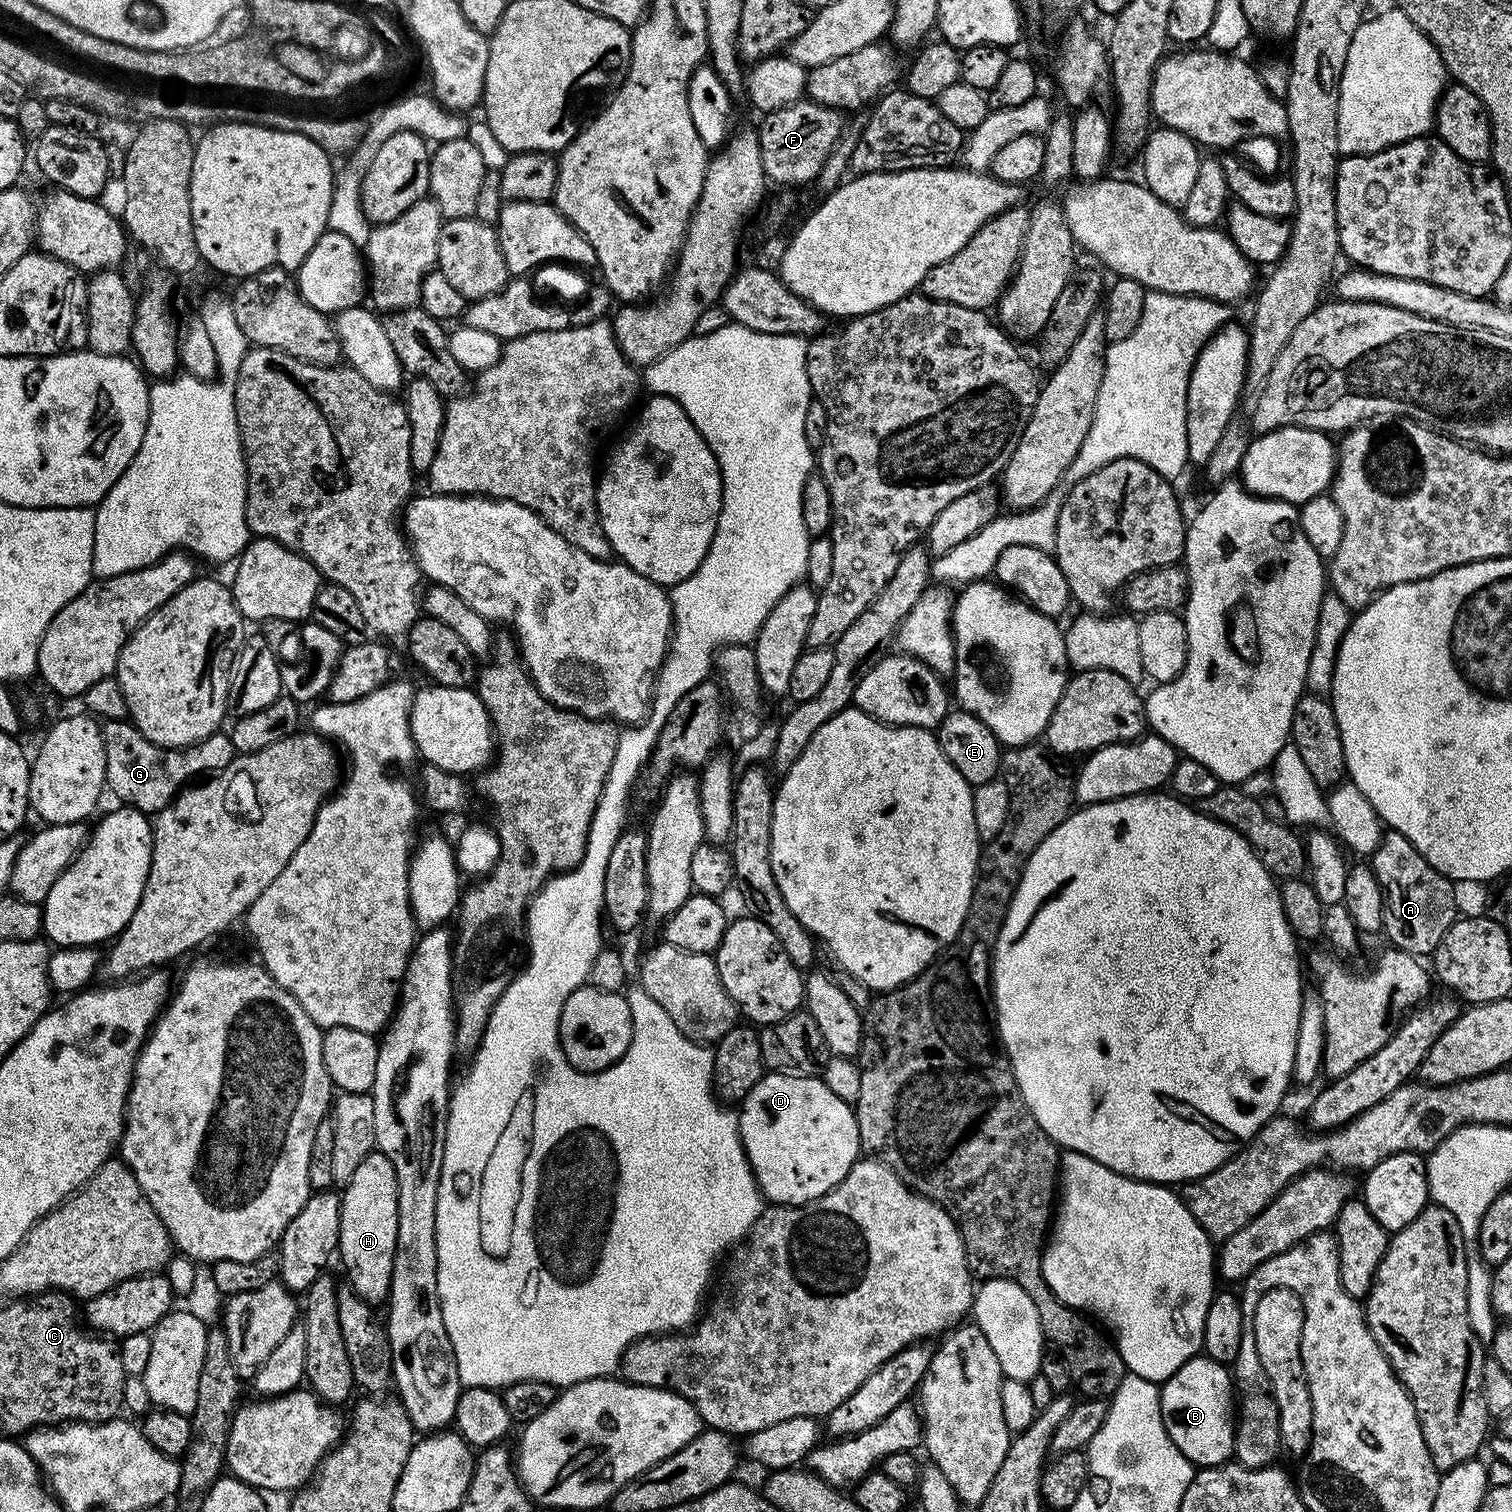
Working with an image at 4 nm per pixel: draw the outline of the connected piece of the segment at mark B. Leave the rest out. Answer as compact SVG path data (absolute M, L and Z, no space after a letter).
M1203 1354L1196 1356L1163 1381L1159 1393L1166 1434L1191 1464L1197 1469L1216 1468L1233 1459L1238 1408L1234 1403L1234 1376L1225 1365Z

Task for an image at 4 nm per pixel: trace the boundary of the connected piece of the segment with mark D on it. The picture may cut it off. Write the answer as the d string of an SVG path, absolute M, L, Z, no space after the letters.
M769 1071L752 1087L750 1094L744 1097L738 1108L738 1119L740 1122L740 1141L744 1147L748 1165L752 1167L756 1185L760 1187L761 1197L772 1206L808 1204L811 1200L822 1198L822 1194L834 1190L838 1186L838 1182L842 1182L842 1178L846 1178L846 1174L850 1174L850 1170L862 1156L860 1139L858 1138L858 1122L856 1121L853 1105L842 1102L842 1098L838 1098L838 1094L833 1094L824 1085L823 1079L816 1076L788 1076L785 1072Z

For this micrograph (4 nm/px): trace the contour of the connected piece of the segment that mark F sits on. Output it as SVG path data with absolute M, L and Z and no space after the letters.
M801 98L790 106L782 106L759 117L758 131L764 174L773 185L796 186L819 181L820 171L830 158L836 143L846 131L845 113L839 108L822 106L818 102Z

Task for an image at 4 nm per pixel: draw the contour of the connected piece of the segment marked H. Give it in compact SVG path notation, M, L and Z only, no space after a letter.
M374 1150L354 1170L354 1178L343 1185L340 1198L342 1222L338 1260L344 1263L344 1276L353 1290L372 1306L383 1305L388 1299L394 1250L398 1242L398 1178L390 1158Z

